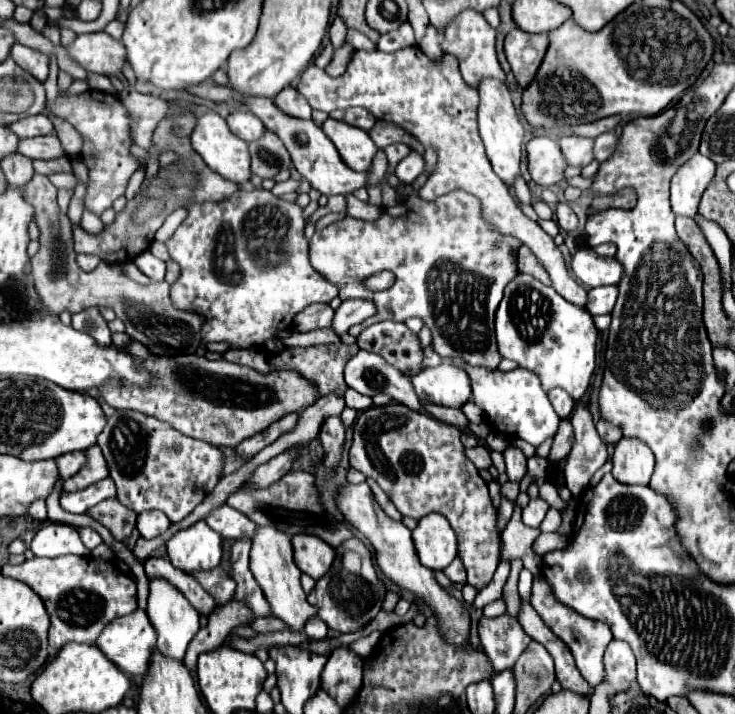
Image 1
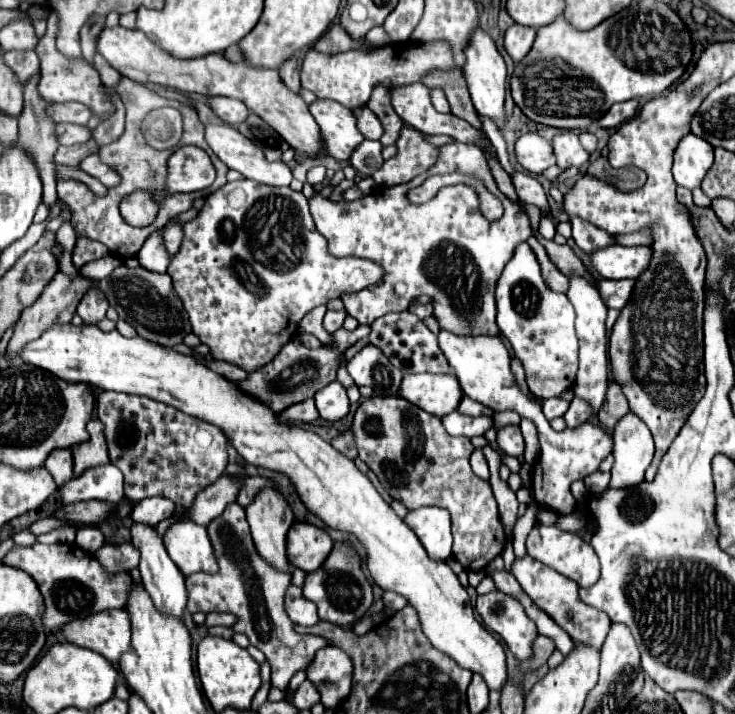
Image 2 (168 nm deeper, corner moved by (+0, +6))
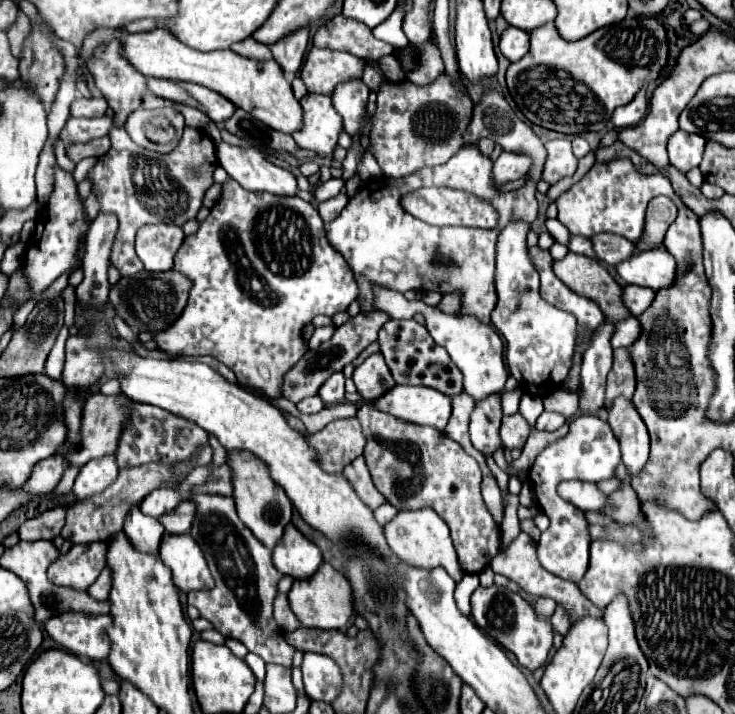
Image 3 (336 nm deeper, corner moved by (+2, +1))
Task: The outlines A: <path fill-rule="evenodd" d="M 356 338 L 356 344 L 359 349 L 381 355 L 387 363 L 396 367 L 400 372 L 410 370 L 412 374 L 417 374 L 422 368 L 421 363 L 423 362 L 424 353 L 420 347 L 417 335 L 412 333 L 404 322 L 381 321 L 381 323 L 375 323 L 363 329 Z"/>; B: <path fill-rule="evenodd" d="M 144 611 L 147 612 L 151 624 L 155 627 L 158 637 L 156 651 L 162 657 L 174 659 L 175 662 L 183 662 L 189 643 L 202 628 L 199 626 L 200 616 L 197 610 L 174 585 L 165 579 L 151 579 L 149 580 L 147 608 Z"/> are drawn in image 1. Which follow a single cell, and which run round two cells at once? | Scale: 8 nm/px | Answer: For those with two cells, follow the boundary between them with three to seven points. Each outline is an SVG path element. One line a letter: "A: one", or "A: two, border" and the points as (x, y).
A: one
B: one

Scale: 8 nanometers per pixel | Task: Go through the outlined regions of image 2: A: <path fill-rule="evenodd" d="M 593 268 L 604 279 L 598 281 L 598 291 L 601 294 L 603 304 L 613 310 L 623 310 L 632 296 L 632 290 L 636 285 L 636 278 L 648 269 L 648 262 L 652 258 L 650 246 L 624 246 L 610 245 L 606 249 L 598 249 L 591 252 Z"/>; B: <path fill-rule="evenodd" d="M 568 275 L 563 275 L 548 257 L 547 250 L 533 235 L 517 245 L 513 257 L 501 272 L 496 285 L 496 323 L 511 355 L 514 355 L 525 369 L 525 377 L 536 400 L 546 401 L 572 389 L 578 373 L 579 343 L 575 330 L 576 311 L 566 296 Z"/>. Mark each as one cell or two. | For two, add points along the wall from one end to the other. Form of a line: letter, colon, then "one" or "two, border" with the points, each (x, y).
A: two, border (604, 278), (620, 279), (635, 279)
B: two, border (526, 242), (537, 259), (544, 282), (552, 290), (565, 294)

